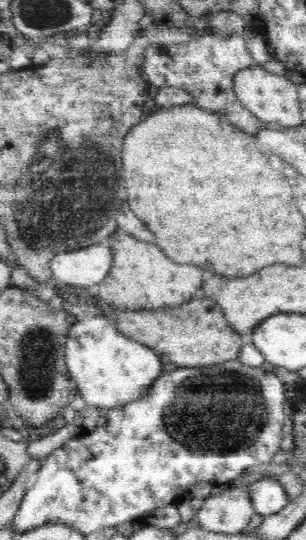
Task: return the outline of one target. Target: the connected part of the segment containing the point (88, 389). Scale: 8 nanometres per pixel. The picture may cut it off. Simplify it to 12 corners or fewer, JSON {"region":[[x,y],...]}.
{"region":[[101,314],[67,332],[74,394],[102,411],[150,392],[164,364]]}

